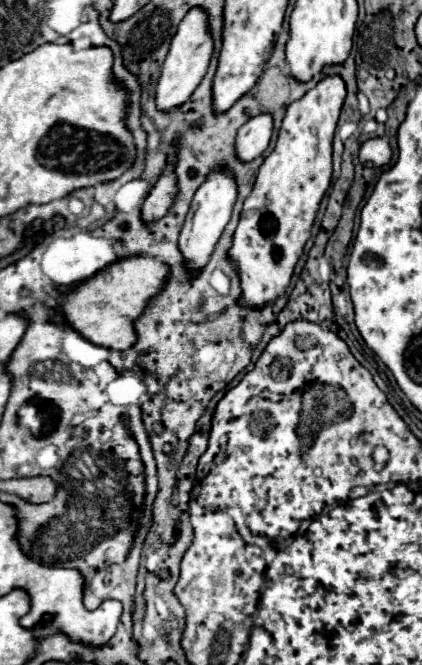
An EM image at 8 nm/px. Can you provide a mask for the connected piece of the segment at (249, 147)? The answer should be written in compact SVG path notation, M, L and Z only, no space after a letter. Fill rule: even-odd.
M262 112L252 120L248 120L248 124L244 124L236 136L238 156L242 160L252 160L260 156L270 144L272 128L274 128L274 120L270 112Z

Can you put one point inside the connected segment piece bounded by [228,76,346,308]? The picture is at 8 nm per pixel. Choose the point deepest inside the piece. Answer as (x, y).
(277, 218)

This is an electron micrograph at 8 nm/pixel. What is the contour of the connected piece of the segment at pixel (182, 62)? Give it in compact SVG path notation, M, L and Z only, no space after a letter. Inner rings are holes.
M194 6L186 12L182 22L178 24L178 30L170 42L166 62L162 64L162 76L156 88L156 104L160 110L172 110L184 104L184 100L188 100L188 96L196 90L196 86L204 78L212 54L214 54L214 38L210 32L210 16L202 6Z

